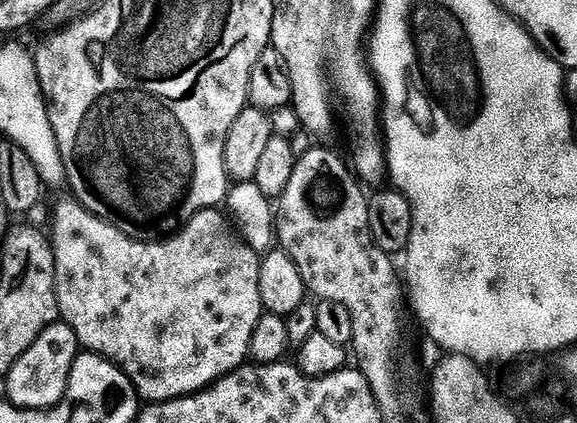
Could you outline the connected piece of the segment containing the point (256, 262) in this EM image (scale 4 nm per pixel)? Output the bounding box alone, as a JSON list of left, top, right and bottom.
[51,207,263,403]

